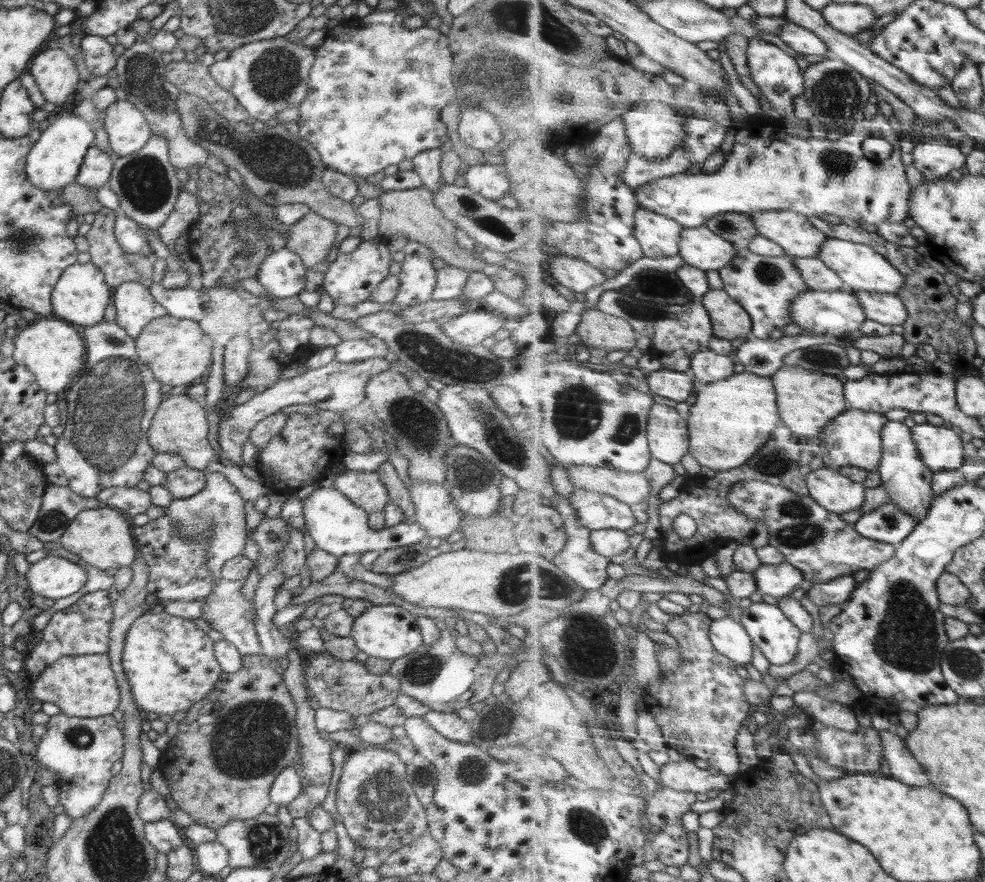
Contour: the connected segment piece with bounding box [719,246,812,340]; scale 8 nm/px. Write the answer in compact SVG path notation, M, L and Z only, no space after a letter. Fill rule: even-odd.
M738 247L738 254L727 267L719 270L724 288L730 297L740 301L754 320L753 336L766 340L780 340L786 337L786 326L795 323L791 316L791 304L804 292L812 292L798 270L795 257L764 256L750 247Z

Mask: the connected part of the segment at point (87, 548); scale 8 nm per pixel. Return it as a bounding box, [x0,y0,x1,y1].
[58,506,138,570]

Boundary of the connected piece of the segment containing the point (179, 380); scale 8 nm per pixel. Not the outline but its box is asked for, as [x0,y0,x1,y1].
[135,316,213,386]

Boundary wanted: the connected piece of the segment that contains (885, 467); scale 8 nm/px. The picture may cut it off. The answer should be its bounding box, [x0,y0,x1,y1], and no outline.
[878,421,936,522]

